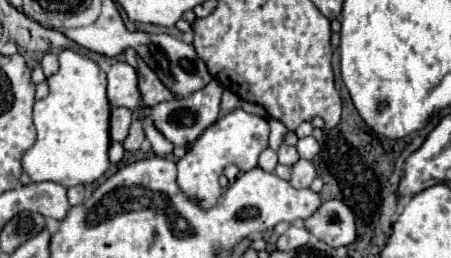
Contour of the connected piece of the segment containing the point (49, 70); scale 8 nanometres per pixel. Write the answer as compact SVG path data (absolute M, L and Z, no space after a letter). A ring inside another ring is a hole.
M45 53L45 57L41 59L41 67L43 67L43 73L45 77L51 77L57 73L59 69L59 61L57 61L57 53Z

